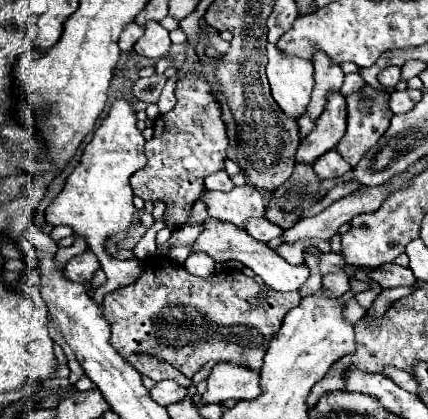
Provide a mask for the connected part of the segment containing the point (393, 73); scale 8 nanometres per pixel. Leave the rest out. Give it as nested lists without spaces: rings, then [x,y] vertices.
[[[390,66],[390,68],[382,70],[382,72],[378,74],[378,82],[384,84],[386,88],[394,88],[394,86],[400,82],[400,68]]]

